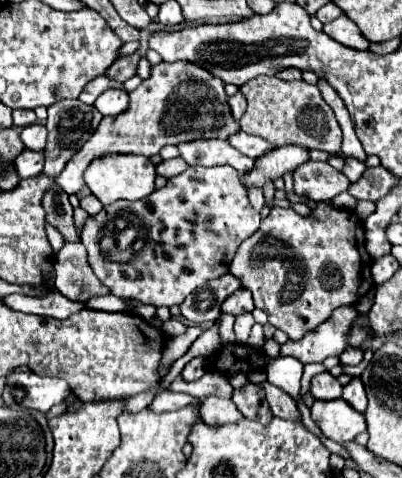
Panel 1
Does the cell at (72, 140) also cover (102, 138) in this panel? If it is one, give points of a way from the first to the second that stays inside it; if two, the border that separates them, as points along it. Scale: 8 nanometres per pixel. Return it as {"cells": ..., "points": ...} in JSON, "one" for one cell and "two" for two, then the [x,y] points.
{"cells":"two","points":[[53,179],[54,176],[61,174],[64,166],[75,156],[75,153],[79,152],[79,149],[83,148],[88,138],[99,128],[104,116]]}

